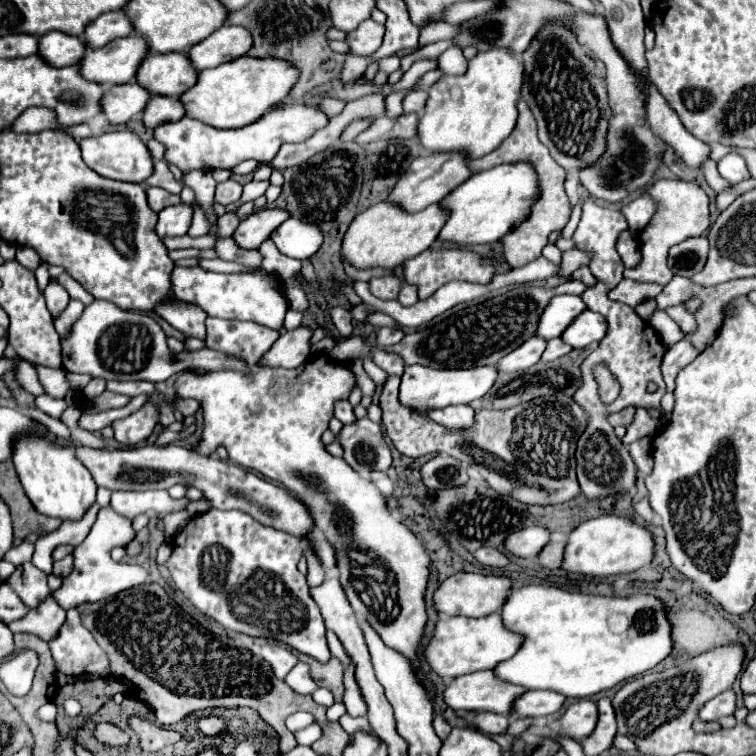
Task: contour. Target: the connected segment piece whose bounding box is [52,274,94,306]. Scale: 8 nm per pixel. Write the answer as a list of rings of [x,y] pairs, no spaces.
[[[60,274],[60,276],[52,278],[52,280],[56,280],[60,286],[64,286],[64,288],[66,288],[66,292],[70,294],[70,298],[80,300],[84,306],[92,304],[92,300],[94,300],[94,298],[90,296],[90,292],[86,292],[86,290],[82,288],[82,284],[78,284],[72,276],[68,276],[68,274]]]

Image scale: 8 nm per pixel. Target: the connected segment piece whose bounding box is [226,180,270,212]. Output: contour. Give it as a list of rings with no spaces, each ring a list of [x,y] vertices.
[[[252,180],[252,182],[248,182],[246,186],[244,186],[244,194],[242,194],[242,200],[238,200],[236,204],[230,204],[226,210],[228,212],[234,212],[240,204],[244,204],[244,202],[248,202],[248,200],[254,200],[254,198],[258,198],[258,196],[262,196],[264,192],[266,192],[266,188],[270,186],[270,182],[268,180],[264,180],[264,182],[256,182],[256,180]]]

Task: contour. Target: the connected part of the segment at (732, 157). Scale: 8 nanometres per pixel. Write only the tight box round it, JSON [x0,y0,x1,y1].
[718,152,750,184]

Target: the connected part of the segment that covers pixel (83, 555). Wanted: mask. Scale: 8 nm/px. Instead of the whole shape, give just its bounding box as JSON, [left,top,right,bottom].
[52,506,148,610]

